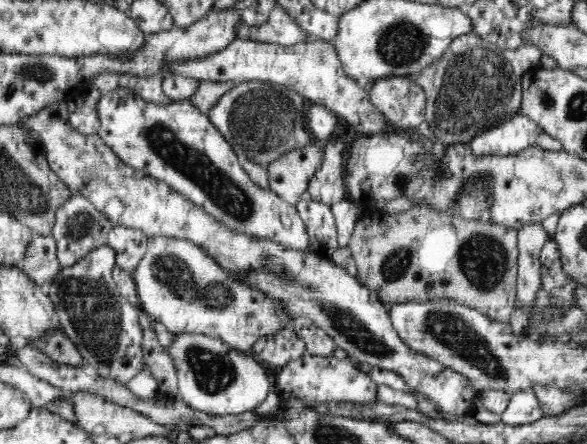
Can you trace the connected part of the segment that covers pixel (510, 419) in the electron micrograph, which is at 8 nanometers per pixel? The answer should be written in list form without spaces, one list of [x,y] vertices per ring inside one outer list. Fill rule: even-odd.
[[[524,390],[510,395],[508,406],[501,417],[501,422],[506,425],[521,426],[537,422],[544,415],[535,393],[532,390]]]

